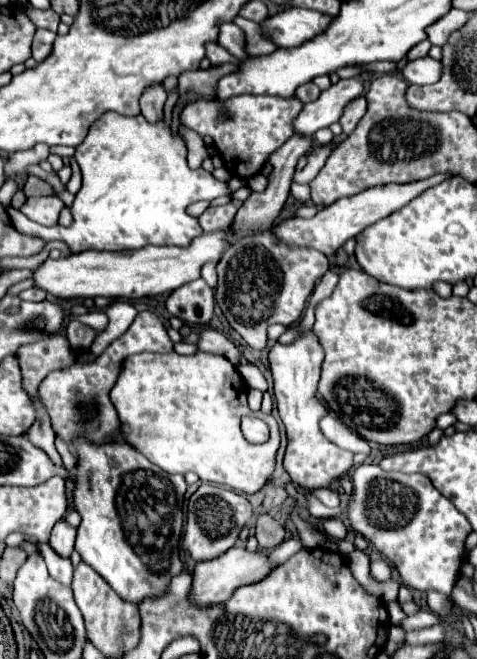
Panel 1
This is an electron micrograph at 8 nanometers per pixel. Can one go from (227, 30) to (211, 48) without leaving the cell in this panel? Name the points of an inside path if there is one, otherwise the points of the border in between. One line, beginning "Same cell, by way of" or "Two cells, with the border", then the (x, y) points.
Two cells, with the border (217, 42), (222, 47), (224, 47), (224, 49), (227, 49), (234, 57), (237, 57), (239, 60)

